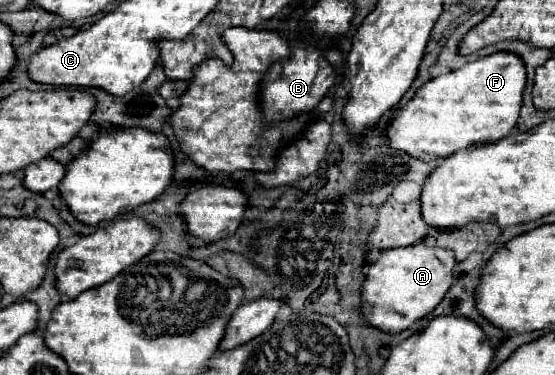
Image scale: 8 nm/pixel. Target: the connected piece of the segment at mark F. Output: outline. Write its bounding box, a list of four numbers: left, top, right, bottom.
[385,52,525,160]

